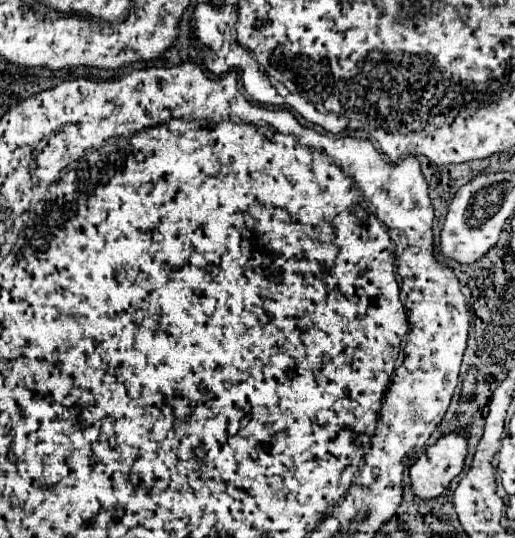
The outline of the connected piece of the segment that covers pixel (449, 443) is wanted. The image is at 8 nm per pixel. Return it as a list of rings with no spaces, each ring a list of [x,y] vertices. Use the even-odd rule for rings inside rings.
[[[468,431],[444,433],[426,453],[410,467],[412,489],[420,499],[438,497],[450,481],[462,473],[468,455]]]

